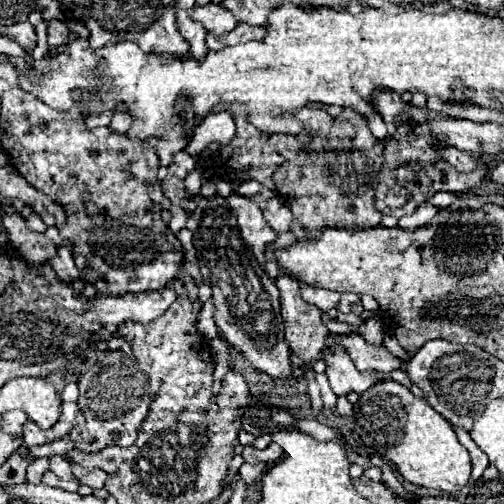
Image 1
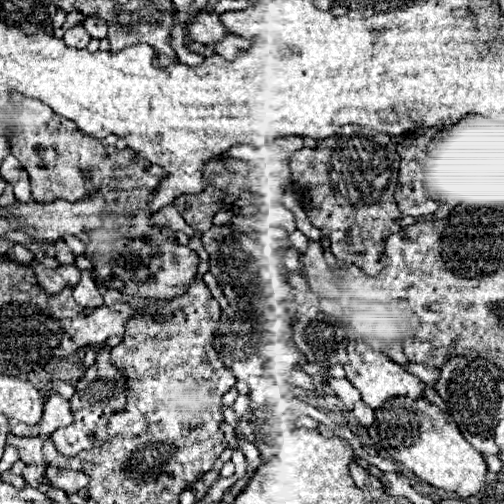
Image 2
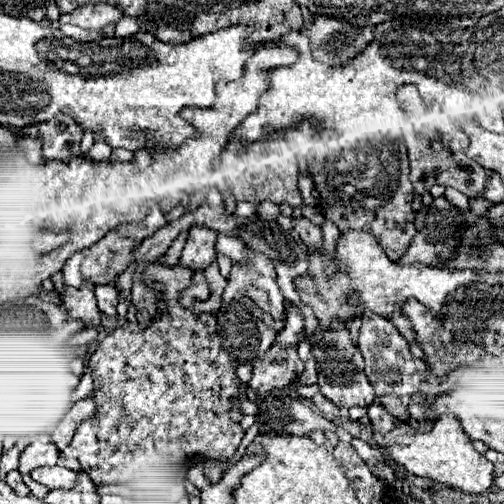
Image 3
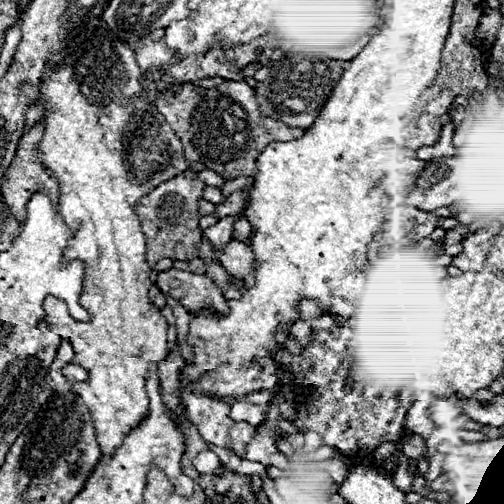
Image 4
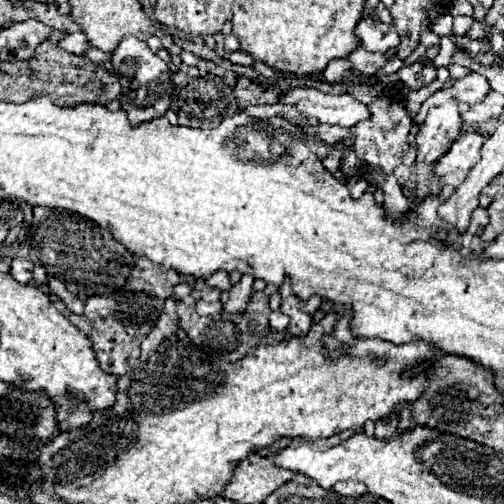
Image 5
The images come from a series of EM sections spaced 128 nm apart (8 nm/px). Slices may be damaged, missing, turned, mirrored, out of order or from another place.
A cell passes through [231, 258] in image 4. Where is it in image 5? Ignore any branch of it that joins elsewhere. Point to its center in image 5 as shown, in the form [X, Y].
[239, 294]

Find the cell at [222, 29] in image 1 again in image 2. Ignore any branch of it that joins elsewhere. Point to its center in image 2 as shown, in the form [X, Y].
[206, 29]

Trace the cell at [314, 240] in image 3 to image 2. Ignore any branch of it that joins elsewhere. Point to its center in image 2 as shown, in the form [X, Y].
[318, 274]

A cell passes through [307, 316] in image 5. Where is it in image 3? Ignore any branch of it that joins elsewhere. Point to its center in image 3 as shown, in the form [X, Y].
[199, 253]

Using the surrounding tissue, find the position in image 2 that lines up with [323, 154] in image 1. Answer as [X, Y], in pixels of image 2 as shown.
[335, 155]

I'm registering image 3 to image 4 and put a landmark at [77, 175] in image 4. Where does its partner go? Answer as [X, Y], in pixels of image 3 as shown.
[247, 69]

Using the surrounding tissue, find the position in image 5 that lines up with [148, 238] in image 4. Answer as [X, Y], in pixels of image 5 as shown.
[258, 348]

